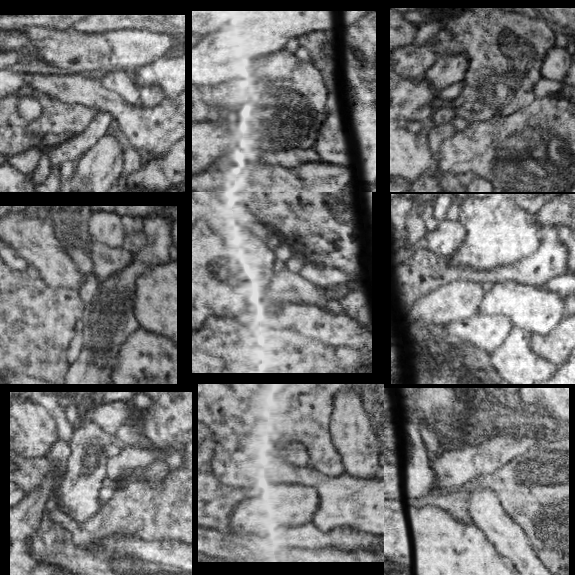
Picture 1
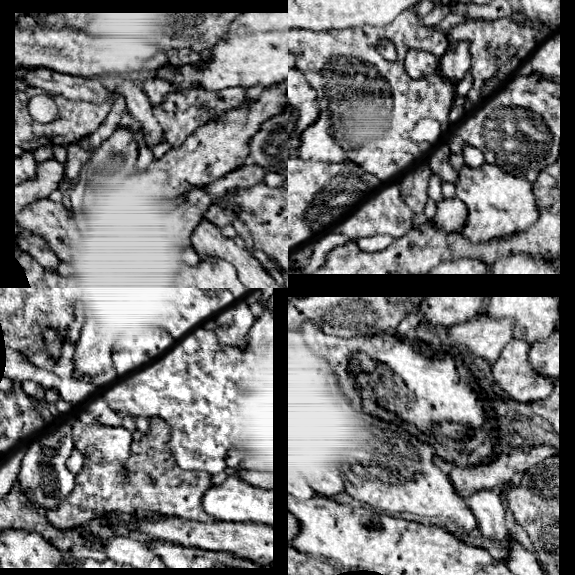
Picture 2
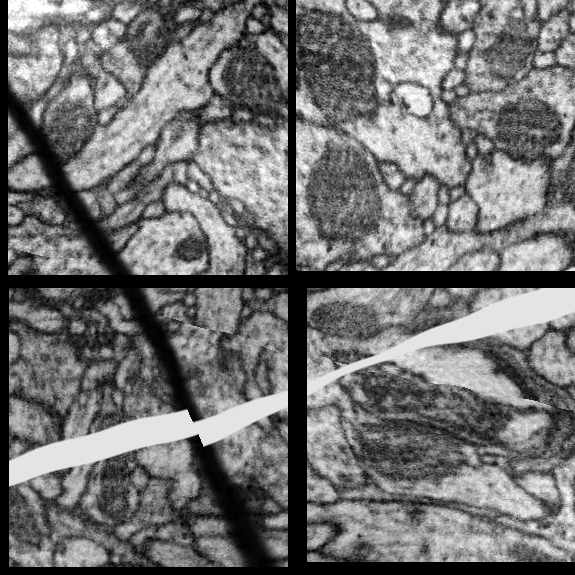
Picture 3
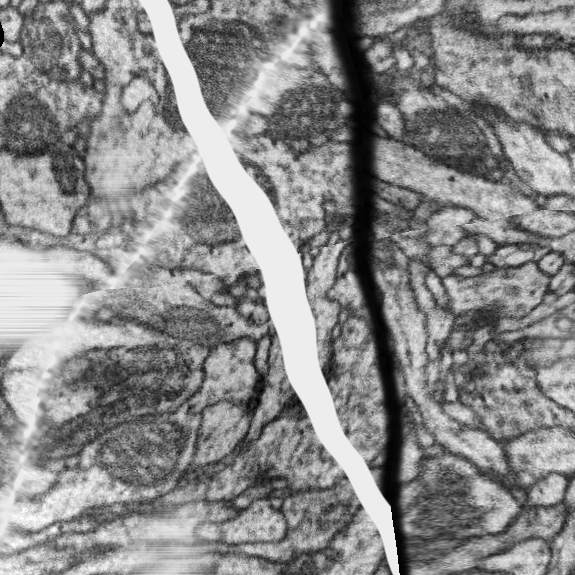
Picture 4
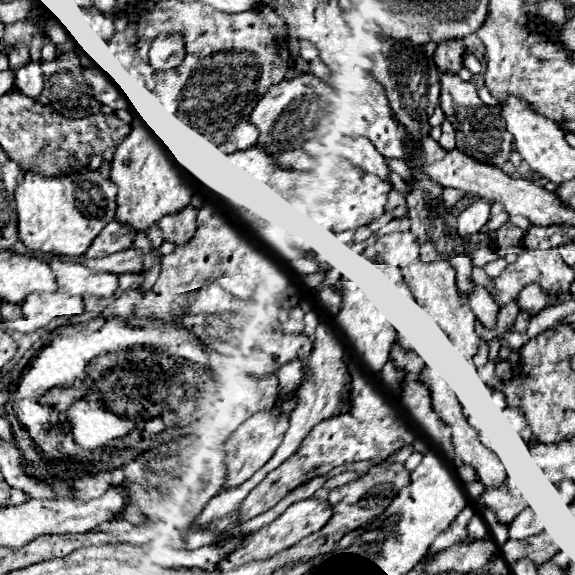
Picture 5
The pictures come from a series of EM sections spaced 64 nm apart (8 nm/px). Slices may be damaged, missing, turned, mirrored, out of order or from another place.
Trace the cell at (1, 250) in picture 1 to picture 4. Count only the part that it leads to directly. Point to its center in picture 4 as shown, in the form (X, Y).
(513, 256)

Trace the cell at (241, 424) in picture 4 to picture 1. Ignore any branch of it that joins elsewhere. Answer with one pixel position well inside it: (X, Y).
(349, 424)

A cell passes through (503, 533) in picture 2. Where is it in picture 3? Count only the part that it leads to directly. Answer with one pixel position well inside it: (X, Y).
(541, 485)

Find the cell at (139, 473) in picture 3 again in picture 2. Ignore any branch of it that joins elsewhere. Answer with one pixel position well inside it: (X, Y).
(77, 462)

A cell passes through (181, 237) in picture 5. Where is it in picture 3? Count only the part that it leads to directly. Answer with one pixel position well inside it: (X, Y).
(424, 199)

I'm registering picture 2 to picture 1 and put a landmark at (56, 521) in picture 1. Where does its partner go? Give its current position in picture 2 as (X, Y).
(26, 492)

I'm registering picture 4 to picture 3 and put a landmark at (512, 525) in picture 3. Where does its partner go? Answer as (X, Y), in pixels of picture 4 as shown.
(49, 534)

